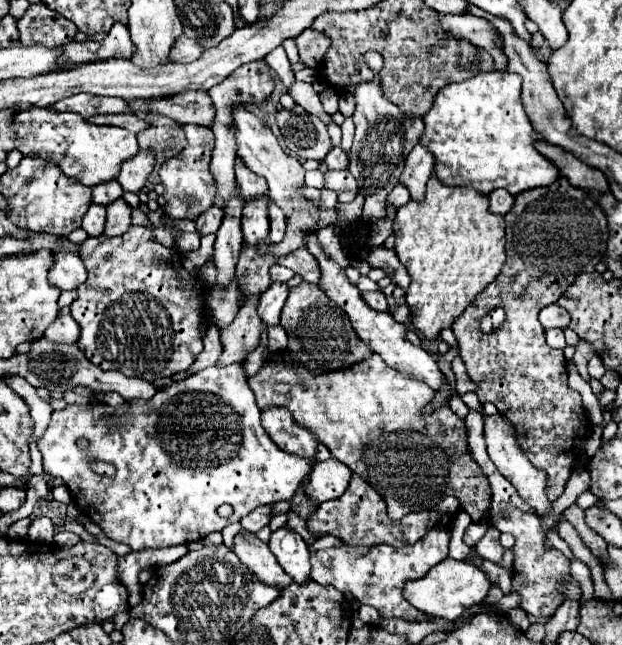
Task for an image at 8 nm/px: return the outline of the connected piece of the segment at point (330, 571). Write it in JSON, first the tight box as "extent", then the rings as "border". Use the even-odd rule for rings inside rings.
{"extent":[310,529,450,623],"border":[[[432,529],[414,545],[406,547],[390,547],[390,545],[378,545],[378,547],[330,547],[324,551],[312,551],[310,563],[312,573],[310,577],[318,583],[334,585],[342,593],[352,593],[360,603],[372,605],[378,609],[378,613],[386,619],[404,619],[408,623],[422,623],[432,621],[430,615],[424,611],[418,611],[414,605],[410,605],[404,599],[404,583],[424,577],[434,565],[444,561],[448,557],[448,541],[450,533],[446,529]]]}

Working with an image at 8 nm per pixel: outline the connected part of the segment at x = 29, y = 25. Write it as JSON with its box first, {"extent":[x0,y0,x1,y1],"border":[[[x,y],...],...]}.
{"extent":[18,3,78,47],"border":[[[32,3],[22,19],[18,19],[18,31],[22,45],[44,43],[48,47],[56,47],[74,41],[78,27],[54,9],[46,7],[46,3]]]}

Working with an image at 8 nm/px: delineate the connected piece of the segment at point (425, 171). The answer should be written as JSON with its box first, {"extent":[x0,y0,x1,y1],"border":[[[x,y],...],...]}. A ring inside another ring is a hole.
{"extent":[400,145,434,201],"border":[[[416,145],[408,159],[406,159],[406,167],[402,171],[400,181],[410,189],[410,197],[416,201],[422,201],[424,197],[424,189],[428,183],[428,177],[434,171],[434,155],[424,147],[424,145]]]}

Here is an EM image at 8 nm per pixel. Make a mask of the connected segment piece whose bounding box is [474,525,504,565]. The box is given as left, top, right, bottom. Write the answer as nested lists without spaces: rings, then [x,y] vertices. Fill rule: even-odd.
[[[490,525],[488,533],[476,543],[476,551],[480,553],[482,559],[488,559],[496,565],[502,565],[502,553],[504,553],[504,547],[498,543],[498,537],[500,537],[500,531],[496,527]]]

